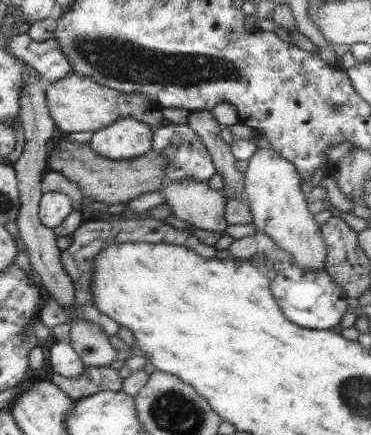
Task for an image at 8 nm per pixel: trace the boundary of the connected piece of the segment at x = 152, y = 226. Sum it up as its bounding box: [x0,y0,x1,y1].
[59,213,216,337]

